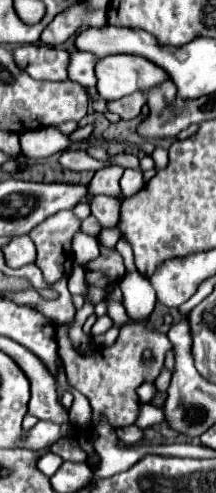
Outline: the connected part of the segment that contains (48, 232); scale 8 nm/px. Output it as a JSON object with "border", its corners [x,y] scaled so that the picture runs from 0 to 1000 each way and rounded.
{"border":[[[301,426],[282,434],[218,442],[181,462],[134,471],[134,483],[171,499],[162,535],[190,544],[218,576],[245,576],[292,560],[329,556],[338,544],[329,491],[366,467],[375,446],[329,426]]]}

